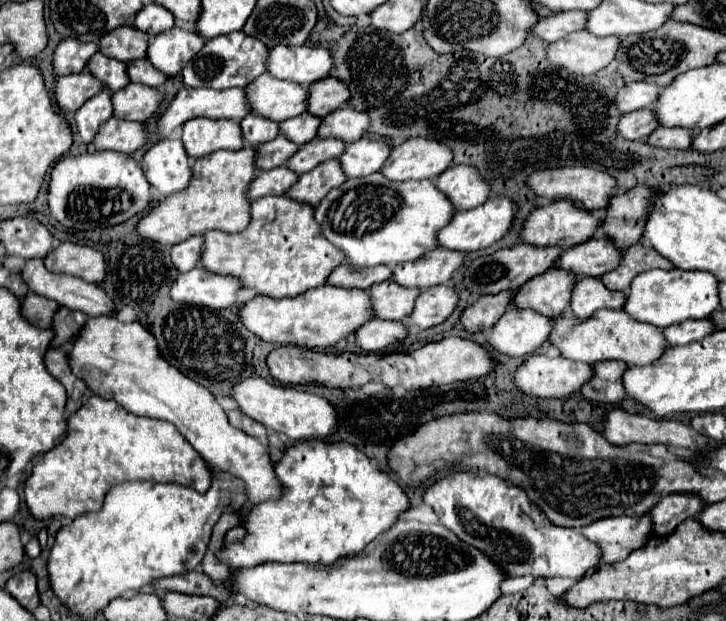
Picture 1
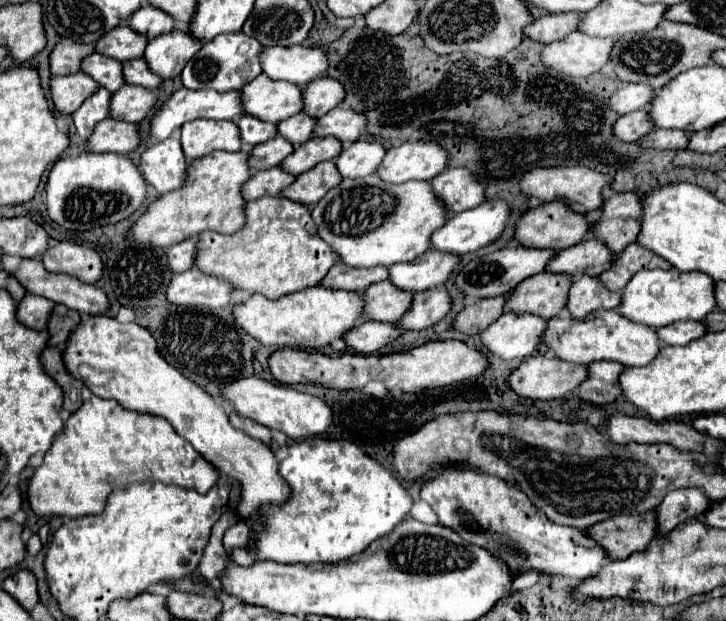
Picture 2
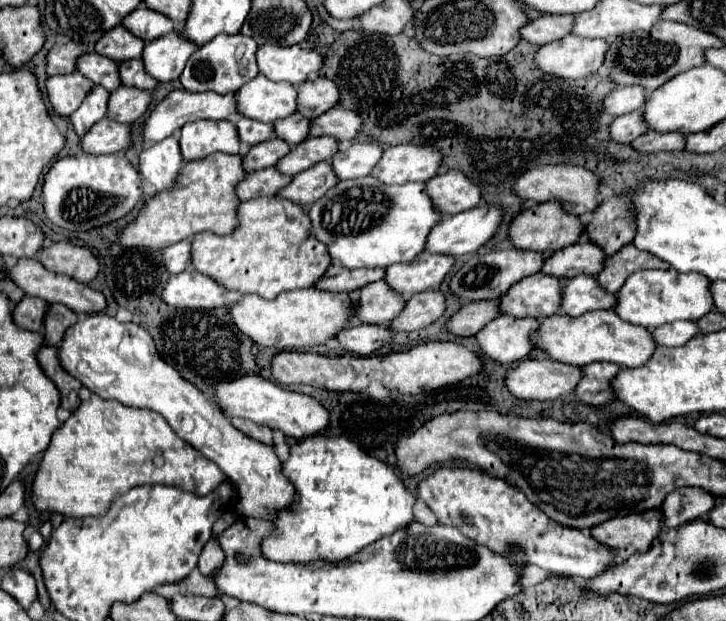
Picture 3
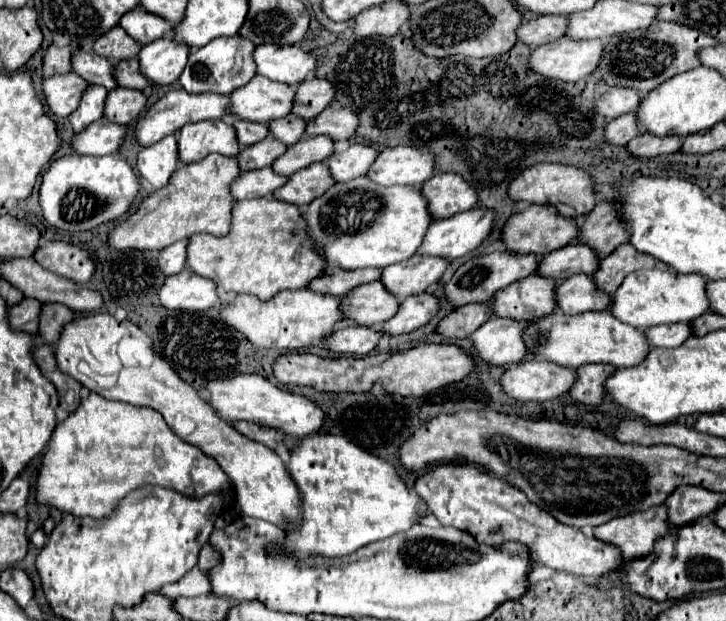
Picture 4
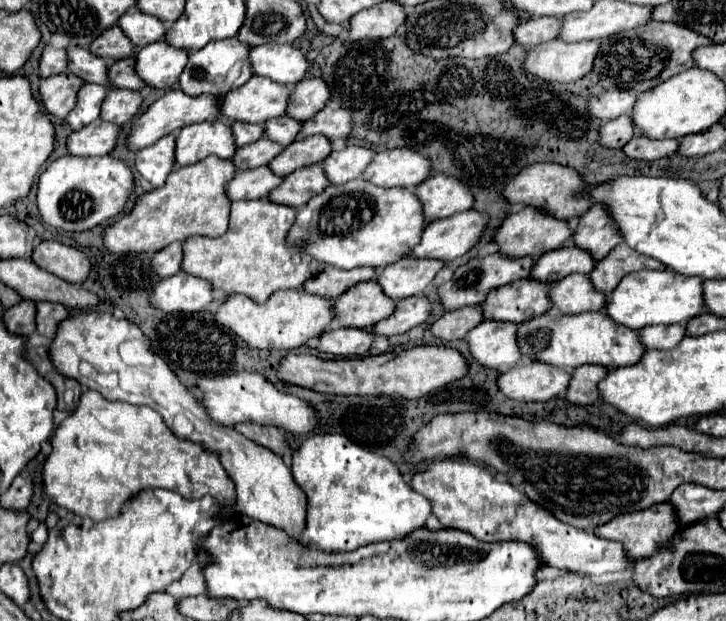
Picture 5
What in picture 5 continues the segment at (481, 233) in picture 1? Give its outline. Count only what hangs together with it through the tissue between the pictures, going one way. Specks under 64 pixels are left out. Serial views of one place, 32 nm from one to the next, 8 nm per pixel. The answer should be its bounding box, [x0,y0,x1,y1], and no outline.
[406,210,488,262]

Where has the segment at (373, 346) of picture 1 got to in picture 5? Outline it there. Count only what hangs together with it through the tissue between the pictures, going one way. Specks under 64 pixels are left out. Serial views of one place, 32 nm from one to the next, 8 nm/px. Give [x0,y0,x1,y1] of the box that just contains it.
[316,328,374,356]

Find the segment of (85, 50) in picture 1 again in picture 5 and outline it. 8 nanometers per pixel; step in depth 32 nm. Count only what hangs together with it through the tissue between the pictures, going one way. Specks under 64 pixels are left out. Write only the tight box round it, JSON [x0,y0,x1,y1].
[38,46,66,78]

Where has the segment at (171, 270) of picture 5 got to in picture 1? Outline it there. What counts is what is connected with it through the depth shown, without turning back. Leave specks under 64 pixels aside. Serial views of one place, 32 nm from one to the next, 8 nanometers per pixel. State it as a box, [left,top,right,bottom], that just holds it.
[170,236,202,272]

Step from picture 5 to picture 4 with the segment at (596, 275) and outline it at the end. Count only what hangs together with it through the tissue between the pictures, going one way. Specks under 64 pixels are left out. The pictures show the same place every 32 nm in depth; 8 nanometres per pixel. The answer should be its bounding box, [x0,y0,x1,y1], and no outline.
[592,244,668,294]

